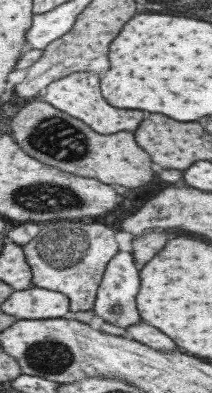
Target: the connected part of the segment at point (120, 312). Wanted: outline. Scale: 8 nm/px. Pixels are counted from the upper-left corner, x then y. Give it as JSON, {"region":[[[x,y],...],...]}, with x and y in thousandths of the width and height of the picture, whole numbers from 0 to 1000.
{"region":[[[547,641],[505,669],[462,735],[453,735],[453,761],[429,784],[443,804],[472,804],[486,819],[509,819],[557,835],[604,835],[623,824],[651,824],[665,817],[637,776],[651,735],[651,687],[632,677],[623,649],[604,641]]]}

